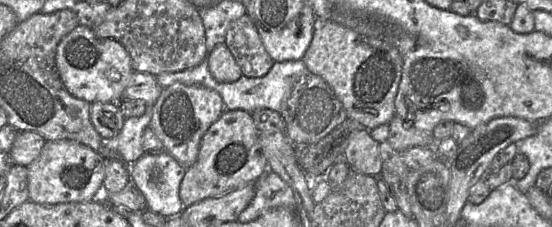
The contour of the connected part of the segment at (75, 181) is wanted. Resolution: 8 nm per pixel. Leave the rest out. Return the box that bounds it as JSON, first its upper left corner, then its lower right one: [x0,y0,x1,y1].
[27,140,105,204]

